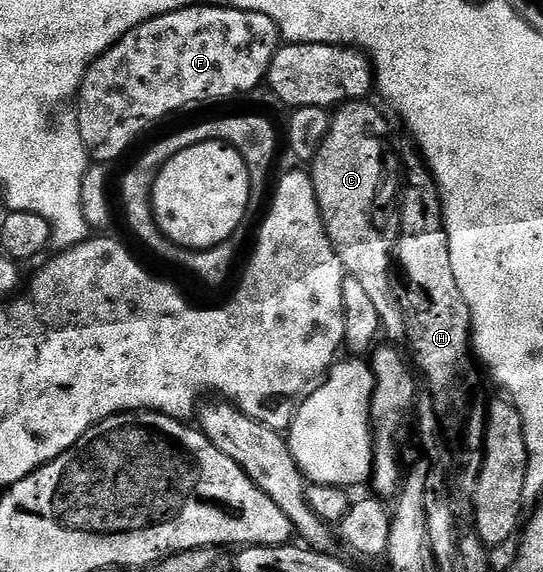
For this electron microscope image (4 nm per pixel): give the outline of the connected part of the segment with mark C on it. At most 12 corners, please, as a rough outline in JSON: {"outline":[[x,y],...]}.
{"outline":[[372,102],[331,113],[310,164],[320,217],[389,341],[405,339],[372,225],[388,124]]}

